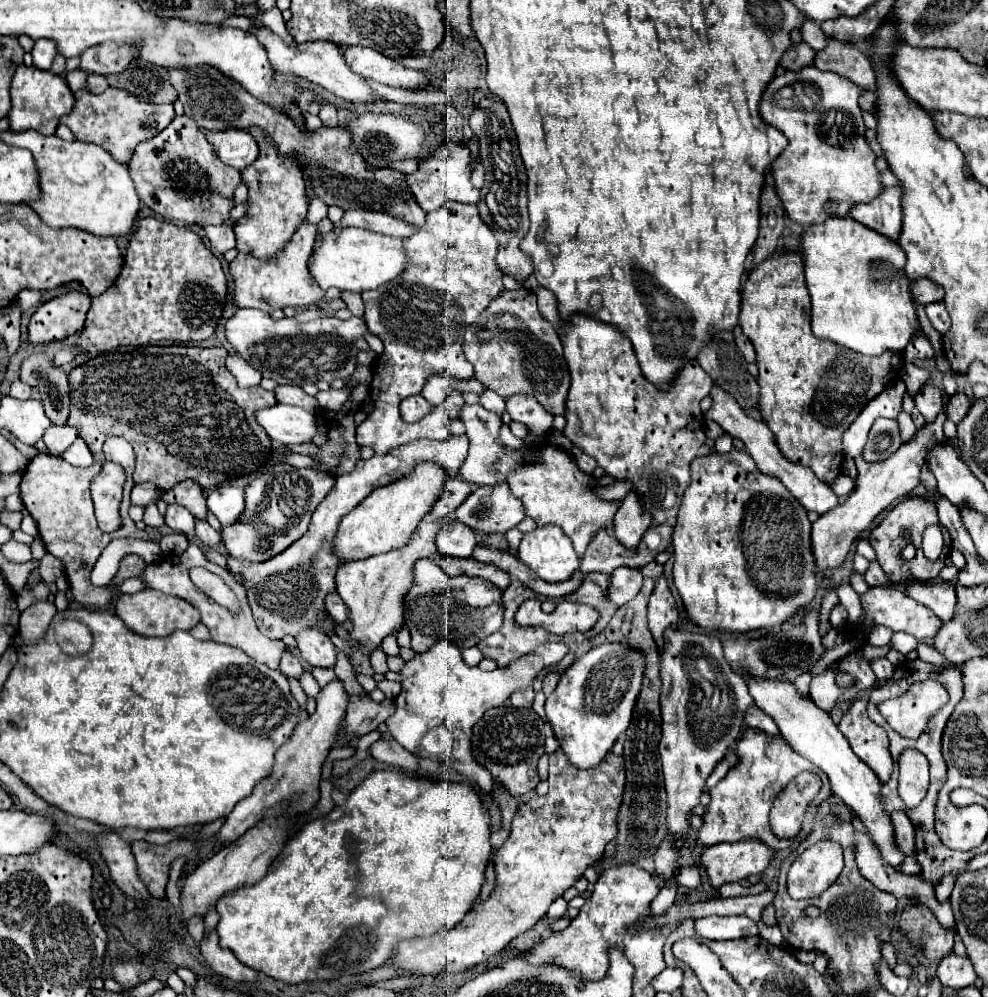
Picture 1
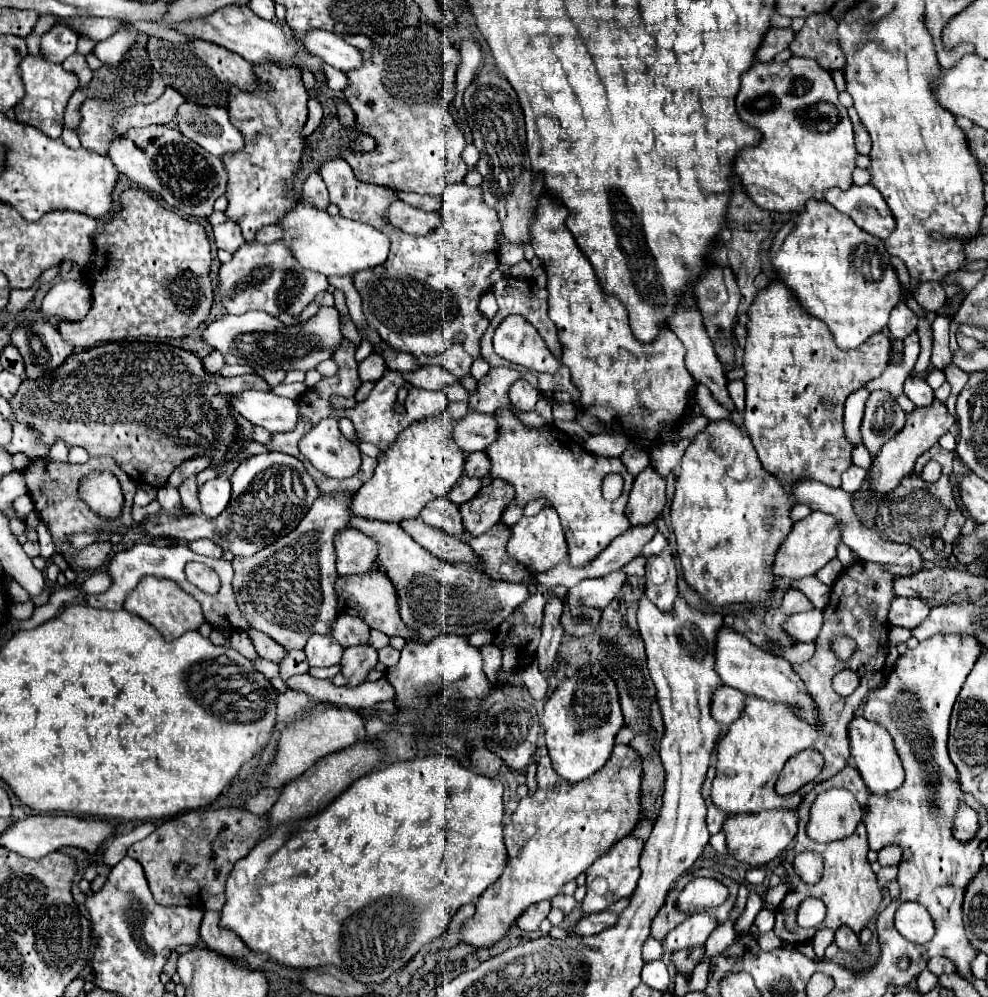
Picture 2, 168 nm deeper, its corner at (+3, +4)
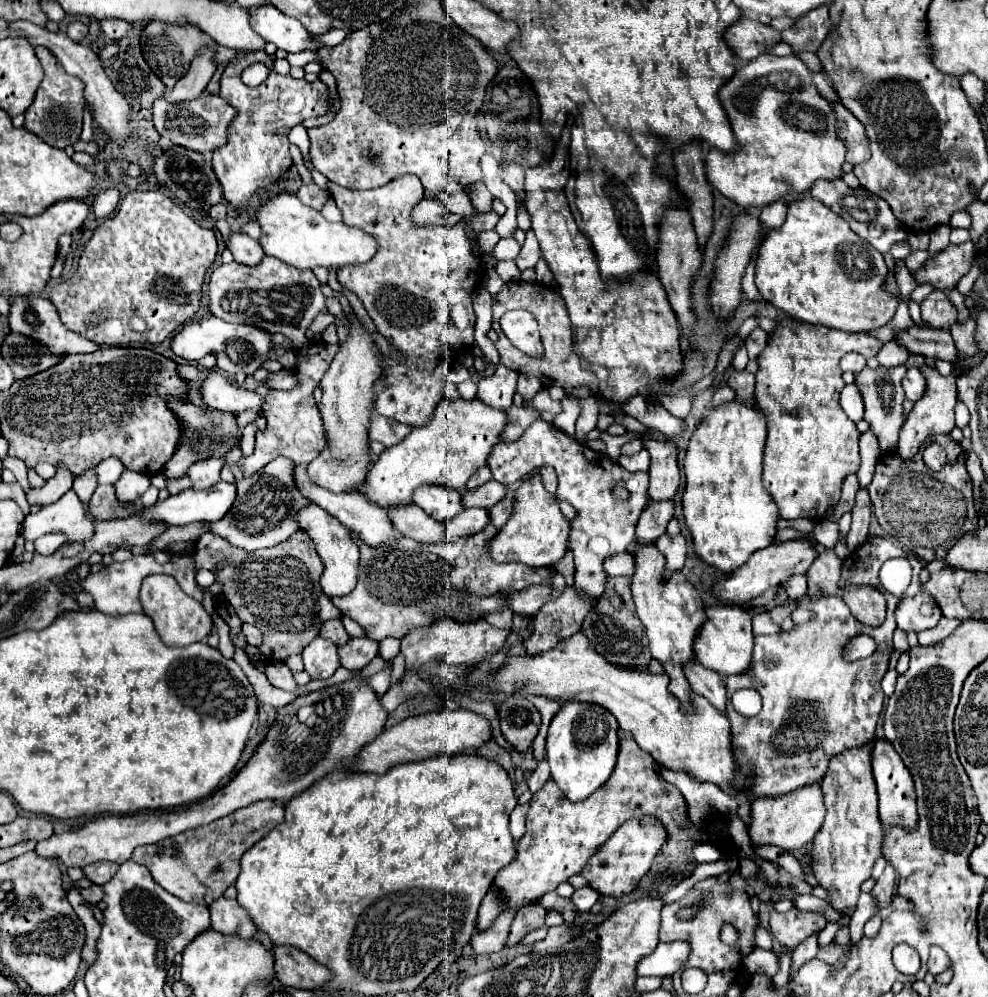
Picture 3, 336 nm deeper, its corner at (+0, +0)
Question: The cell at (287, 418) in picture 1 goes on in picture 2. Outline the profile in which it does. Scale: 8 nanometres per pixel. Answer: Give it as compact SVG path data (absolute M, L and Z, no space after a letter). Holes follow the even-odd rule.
M245 390L231 398L231 406L255 426L273 432L289 432L299 420L299 406L295 400L275 396L261 390Z

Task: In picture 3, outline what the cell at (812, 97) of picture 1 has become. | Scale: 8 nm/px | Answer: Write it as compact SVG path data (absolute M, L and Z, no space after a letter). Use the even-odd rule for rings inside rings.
M762 54L760 58L754 58L752 62L748 62L746 66L742 66L740 70L736 70L734 78L728 80L728 86L724 86L724 90L720 90L720 102L728 114L728 120L730 120L730 126L732 126L732 132L738 140L738 150L734 154L728 154L728 152L722 152L722 150L716 150L716 148L710 148L710 152L706 154L704 158L704 164L706 164L706 180L712 184L712 188L716 188L720 194L724 194L726 198L730 198L732 202L736 202L738 206L750 210L752 206L754 208L764 208L768 204L772 204L774 200L778 198L784 198L788 194L802 194L804 190L808 190L818 178L826 178L826 180L834 180L834 178L840 178L842 176L842 164L844 164L844 156L846 156L846 146L838 140L838 134L836 134L836 118L834 118L834 112L832 112L832 106L826 98L822 98L816 90L816 84L812 82L810 78L810 72L806 68L806 64L798 58L798 56L786 56L786 58L778 58L774 54Z

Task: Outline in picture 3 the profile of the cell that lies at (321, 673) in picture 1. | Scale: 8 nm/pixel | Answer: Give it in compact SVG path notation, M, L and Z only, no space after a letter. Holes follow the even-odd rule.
M386 664L386 668L382 672L378 672L370 678L370 686L376 694L382 696L390 688L390 674L392 674L392 664Z

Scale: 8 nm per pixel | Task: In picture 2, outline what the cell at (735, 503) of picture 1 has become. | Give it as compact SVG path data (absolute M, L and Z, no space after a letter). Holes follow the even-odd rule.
M729 420L709 422L709 426L695 436L681 460L681 474L675 484L675 498L671 504L671 528L677 540L677 558L681 562L685 582L701 594L711 606L727 604L759 604L771 598L777 576L773 574L775 554L785 542L791 520L793 500L783 484L769 474L751 444L751 438L743 434Z

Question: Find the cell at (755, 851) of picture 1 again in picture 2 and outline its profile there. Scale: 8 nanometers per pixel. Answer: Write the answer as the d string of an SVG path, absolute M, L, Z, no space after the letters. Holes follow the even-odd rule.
M767 810L761 814L739 814L731 816L723 822L723 832L727 838L727 852L743 864L749 866L765 866L773 862L795 838L797 834L797 810Z

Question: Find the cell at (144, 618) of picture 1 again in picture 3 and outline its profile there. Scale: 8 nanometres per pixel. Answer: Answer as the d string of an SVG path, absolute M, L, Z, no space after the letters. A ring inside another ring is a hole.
M148 576L142 582L140 590L140 600L144 606L144 612L154 620L158 636L168 644L168 646L188 646L194 642L204 640L210 630L212 630L212 618L204 610L200 602L184 594L184 590L178 586L178 582L172 576Z

